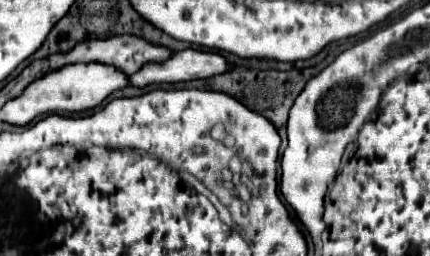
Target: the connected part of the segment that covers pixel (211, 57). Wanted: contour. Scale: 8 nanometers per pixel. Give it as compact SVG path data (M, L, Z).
M184 49L164 63L146 63L142 69L128 77L130 87L148 87L158 83L180 83L190 79L206 79L218 73L230 71L226 59L220 53L206 53L196 49Z

